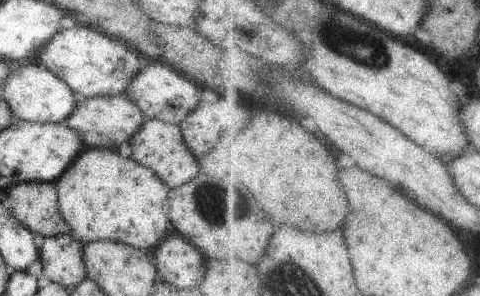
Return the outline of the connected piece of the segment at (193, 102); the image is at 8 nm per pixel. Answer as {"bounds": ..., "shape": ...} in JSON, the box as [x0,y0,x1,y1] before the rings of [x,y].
{"bounds":[123,58,205,124],"shape":[[[154,58],[151,65],[139,69],[139,73],[135,73],[135,77],[131,77],[131,83],[127,85],[123,95],[129,101],[133,101],[133,105],[137,105],[146,118],[179,124],[187,117],[187,113],[193,113],[197,109],[197,105],[201,101],[201,97],[199,97],[201,91],[205,91],[201,85],[191,81],[175,68]]]}

